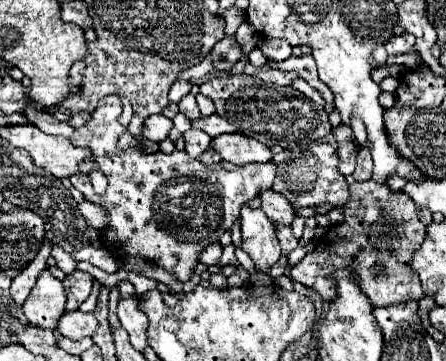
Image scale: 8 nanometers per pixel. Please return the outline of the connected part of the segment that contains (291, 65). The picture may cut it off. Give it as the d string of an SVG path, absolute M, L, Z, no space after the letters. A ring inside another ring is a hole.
M301 54L301 56L289 56L283 62L275 62L269 56L265 56L267 66L271 68L279 68L279 70L287 70L287 72L295 72L299 78L303 78L305 82L309 82L313 88L317 88L327 104L333 104L333 92L329 90L327 84L323 84L317 76L317 68L315 68L315 60L311 54Z

